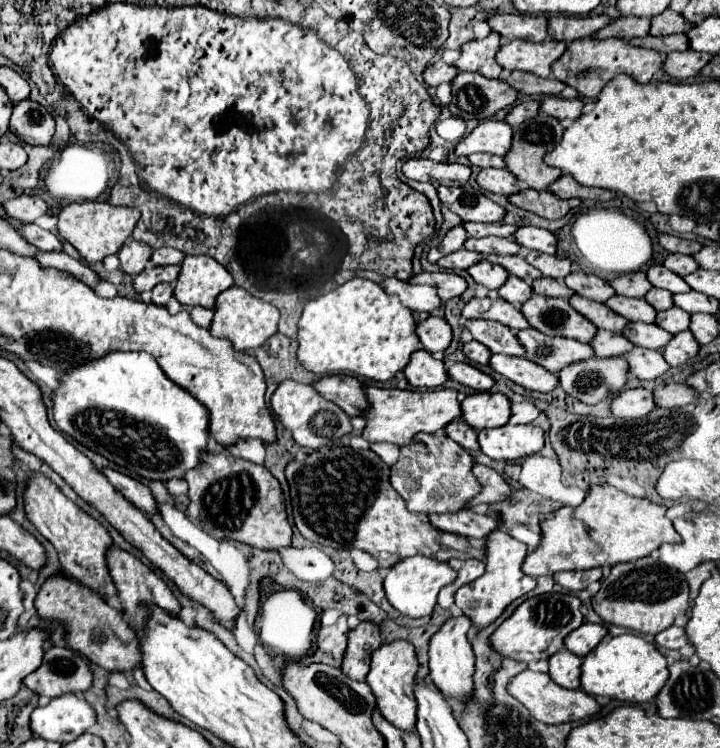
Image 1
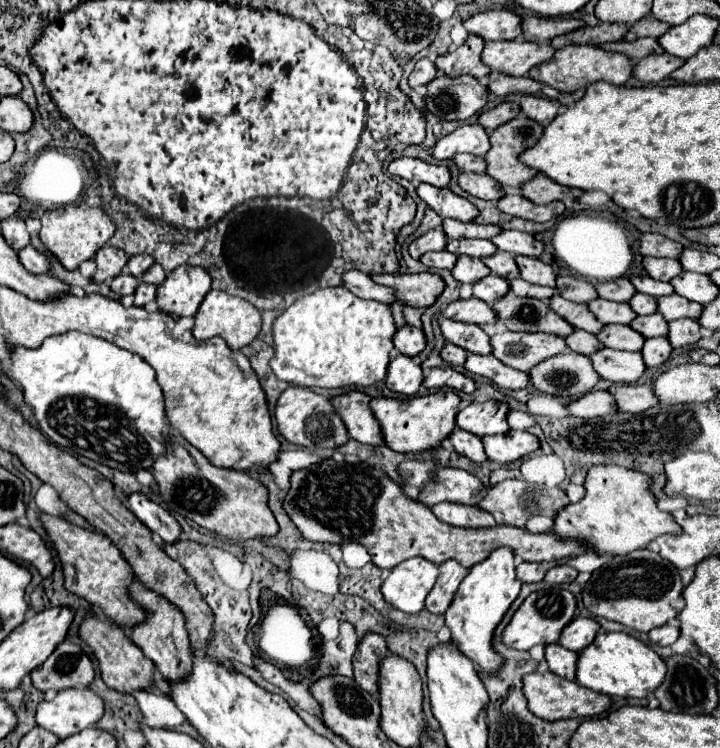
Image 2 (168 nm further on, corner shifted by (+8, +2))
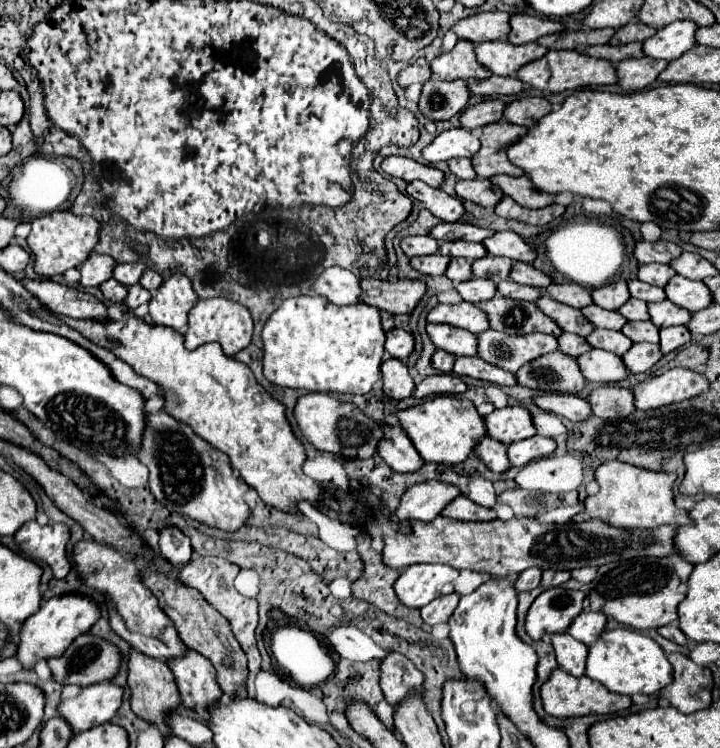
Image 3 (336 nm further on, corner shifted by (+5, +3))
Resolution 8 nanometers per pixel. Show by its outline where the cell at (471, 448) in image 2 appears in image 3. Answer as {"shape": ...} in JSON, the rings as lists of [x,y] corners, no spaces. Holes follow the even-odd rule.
{"shape":[[[491,437],[481,439],[481,441],[475,445],[475,449],[473,449],[473,453],[475,453],[491,471],[497,471],[497,473],[509,469],[509,459],[507,459],[507,453],[505,453],[505,451],[507,451],[507,447],[505,447],[503,443],[499,443],[499,441],[491,439]]]}

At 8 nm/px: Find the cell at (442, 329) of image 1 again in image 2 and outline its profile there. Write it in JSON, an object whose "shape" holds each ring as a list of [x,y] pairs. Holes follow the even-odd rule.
{"shape":[[[408,324],[400,330],[396,330],[396,336],[392,340],[394,340],[394,348],[404,356],[416,356],[426,346],[424,332],[420,328],[414,328],[414,326],[408,326]]]}

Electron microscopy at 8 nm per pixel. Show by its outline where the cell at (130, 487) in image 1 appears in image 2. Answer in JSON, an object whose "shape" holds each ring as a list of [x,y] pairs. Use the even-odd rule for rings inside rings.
{"shape":[[[130,494],[130,498],[126,498],[126,502],[128,502],[130,512],[140,522],[144,522],[154,534],[158,534],[162,542],[174,544],[180,540],[182,528],[168,510],[164,510],[162,506],[158,506],[156,502],[146,498],[144,494]]]}

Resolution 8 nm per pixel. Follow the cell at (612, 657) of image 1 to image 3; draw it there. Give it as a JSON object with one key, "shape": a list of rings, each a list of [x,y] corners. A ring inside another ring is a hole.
{"shape":[[[613,629],[605,631],[591,647],[587,655],[585,675],[599,681],[613,693],[633,695],[633,693],[657,693],[661,687],[667,687],[673,681],[673,669],[667,661],[665,651],[653,639],[631,631],[631,629]]]}

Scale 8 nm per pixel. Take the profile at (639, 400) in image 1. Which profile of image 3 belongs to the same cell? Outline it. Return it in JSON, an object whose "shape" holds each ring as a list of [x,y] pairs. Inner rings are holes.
{"shape":[[[545,393],[545,395],[537,395],[533,397],[535,403],[549,411],[549,413],[555,413],[559,417],[565,417],[573,423],[577,421],[583,421],[587,417],[593,415],[591,411],[591,403],[579,395],[569,395],[569,393]]]}

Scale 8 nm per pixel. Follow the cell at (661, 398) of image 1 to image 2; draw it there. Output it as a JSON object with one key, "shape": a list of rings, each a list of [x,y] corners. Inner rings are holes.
{"shape":[[[616,384],[608,392],[614,396],[618,412],[638,414],[638,412],[644,412],[644,410],[658,404],[652,388],[646,386],[646,384],[644,386],[634,386],[634,384],[620,386],[620,384]]]}

